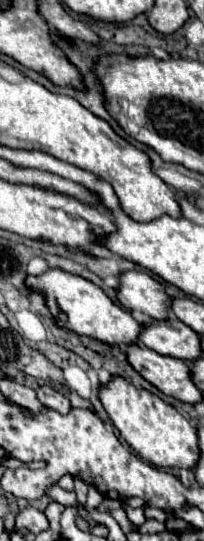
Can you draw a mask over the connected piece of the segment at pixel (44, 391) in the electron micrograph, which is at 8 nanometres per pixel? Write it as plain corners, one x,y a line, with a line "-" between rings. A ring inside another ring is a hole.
49,386
39,388
39,390
37,390
37,396
39,396
39,400
41,400
47,408
57,410
59,414
69,414
69,412
71,412
71,402
69,402
69,398
63,396
63,394
59,394
59,392
55,392
55,390
51,390

